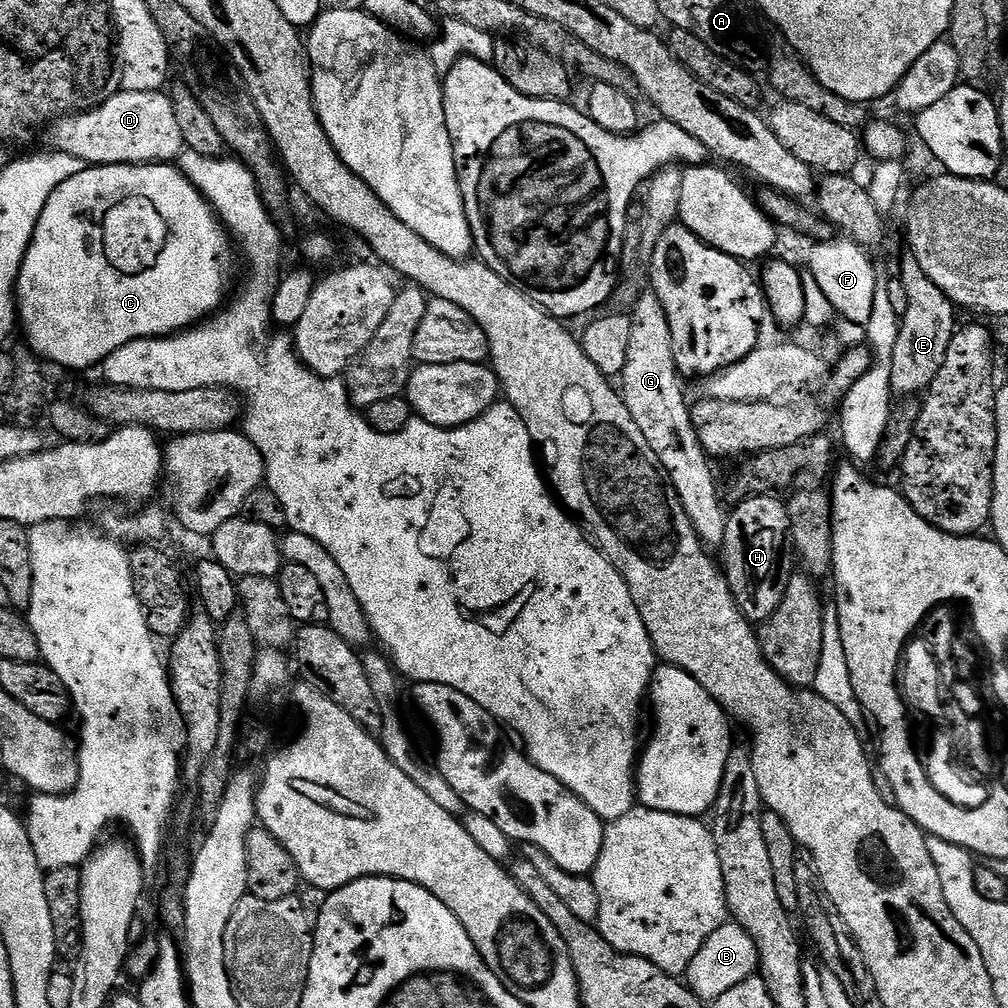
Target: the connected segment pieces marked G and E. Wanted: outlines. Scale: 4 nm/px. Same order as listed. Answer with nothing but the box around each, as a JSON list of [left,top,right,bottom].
[[622,290,729,549],[890,254,957,397]]

